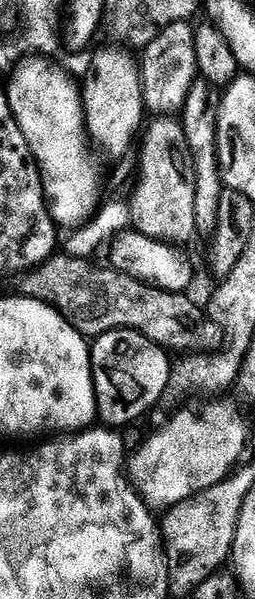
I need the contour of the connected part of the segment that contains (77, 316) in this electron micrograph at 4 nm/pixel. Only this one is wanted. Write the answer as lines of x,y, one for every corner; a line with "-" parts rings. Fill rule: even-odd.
66,253
52,255
49,265
42,266
37,266
37,273
29,270
25,281
17,281
18,294
24,299
49,304
88,340
94,341
110,331
136,331
168,353
195,351
191,353
207,357
224,350
227,334
221,325
211,320
204,308
202,311
190,299
190,294
163,291
127,271
118,271
111,265
98,267
90,258
75,259
-
42,266
51,267
51,271
47,271
47,279
39,287
39,281
35,281
31,287
31,277
35,279
39,273
43,273

